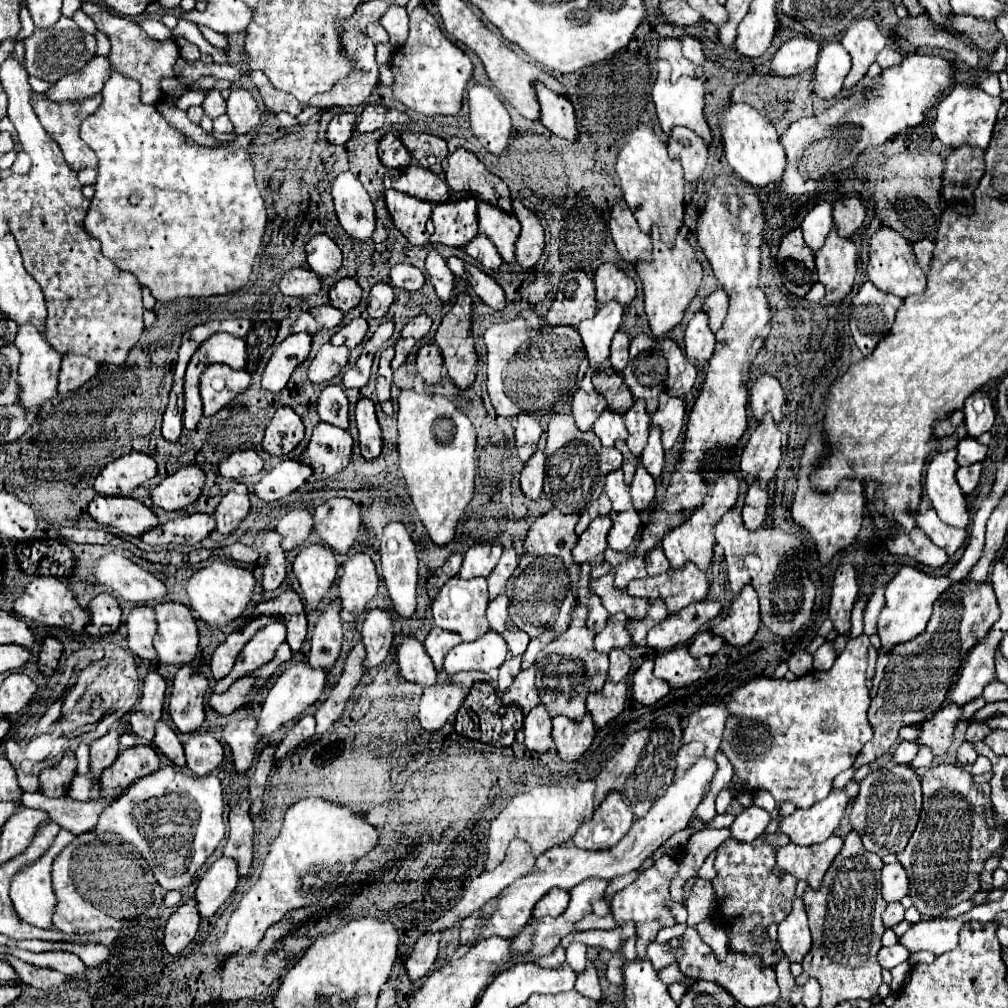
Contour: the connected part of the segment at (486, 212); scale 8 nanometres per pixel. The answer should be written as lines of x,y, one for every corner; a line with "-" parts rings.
478,201
478,231
494,241
504,261
514,261
514,243
520,233
520,221
514,213
504,213
502,209

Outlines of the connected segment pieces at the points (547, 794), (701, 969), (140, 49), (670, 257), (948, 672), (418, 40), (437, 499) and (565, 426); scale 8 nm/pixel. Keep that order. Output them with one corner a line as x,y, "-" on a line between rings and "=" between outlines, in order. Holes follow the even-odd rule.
588,779
580,785
568,787
540,785
522,795
514,795
504,807
504,811
490,823
486,869
490,871
502,863
506,847
514,837
528,841
532,845
534,855
540,855
554,845
566,845
574,837
578,825
594,813
594,787
594,779
=
688,927
684,931
680,939
680,947
674,949
672,953
676,955
676,963
680,967
680,971
690,977
690,979
706,979
706,981
714,981
720,983
728,993
732,993
732,997
746,1005
746,1007
760,1007
760,1005
774,1005
780,997
780,987
776,983
776,973
772,967
766,967
760,961
760,955
746,955
746,953
736,953
736,951
728,951
726,959
720,961
712,949
708,949
708,945
704,945
704,941
700,941
700,935
696,933
696,927
=
82,3
82,11
96,23
96,29
106,33
110,43
112,43
112,51
108,55
110,63
114,67
118,67
122,73
134,77
136,81
140,81
142,85
142,95
140,99
148,105
156,105
162,97
164,97
164,91
160,87
160,81
162,79
172,79
174,77
174,65
180,57
180,51
178,51
178,45
174,39
164,39
164,41
156,41
156,39
150,39
142,27
126,17
120,17
120,15
112,15
108,9
96,5
96,3
=
650,231
652,241
654,241
654,253
650,261
638,261
636,271
640,275
642,281
642,289
644,289
644,305
646,305
646,315
652,327
652,333
656,337
662,337
666,331
670,331
672,327
676,327
682,317
686,307
690,305
690,301
694,299
698,285
702,281
702,265
698,263
696,251
690,245
688,237
684,237
682,231
678,231
678,237
672,245
666,245
658,231
=
960,581
948,587
934,603
934,613
928,621
924,633
916,639
896,645
890,653
890,661
884,671
884,679
878,687
876,697
868,709
868,721
874,729
872,741
864,745
860,755
854,761
854,767
864,763
872,763
880,755
884,755
898,739
898,731
904,725
918,725
932,717
946,701
956,677
960,675
960,659
986,637
988,629
998,621
1000,609
996,603
996,595
990,583
968,583
-
938,653
952,653
950,661
934,659
=
420,5
410,13
410,35
390,61
394,75
392,91
408,109
422,115
456,115
462,107
462,95
472,77
470,57
444,37
436,19
=
408,389
400,393
398,403
398,453
408,493
432,541
446,545
454,539
456,523
474,495
476,429
444,395
422,395
=
570,413
554,415
548,423
548,443
546,443
546,479
544,495
562,513
582,513
596,497
600,497
604,487
604,477
620,469
622,453
616,447
604,447
596,433
576,429

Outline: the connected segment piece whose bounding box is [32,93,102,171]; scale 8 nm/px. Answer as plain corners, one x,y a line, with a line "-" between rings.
34,93
32,95
32,107
38,115
38,119
42,121
42,127
46,129
46,133
60,145
64,157
66,157
66,163
70,169
74,171
82,171
86,167
92,167
96,169
98,165
98,157
92,153
92,149
80,139
80,125
86,117
90,117
98,105
100,105
102,97
96,95
96,97
90,97
90,99
82,99
82,101
64,101
64,103
54,103
54,101
48,101
44,99
40,93

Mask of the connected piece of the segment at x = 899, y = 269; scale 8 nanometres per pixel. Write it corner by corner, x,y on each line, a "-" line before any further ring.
880,227
878,233
870,239
870,261
868,261
868,279
884,293
898,295
900,299
906,299
910,295
920,295
926,289
926,275
916,265
912,243
906,241
898,231
890,227

